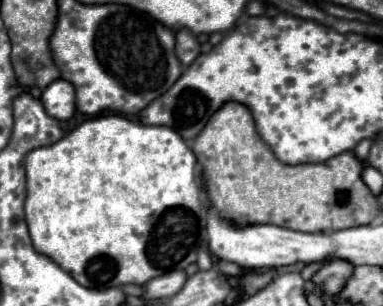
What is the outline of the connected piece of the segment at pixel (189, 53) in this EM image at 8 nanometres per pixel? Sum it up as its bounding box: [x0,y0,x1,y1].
[175,29,199,65]

